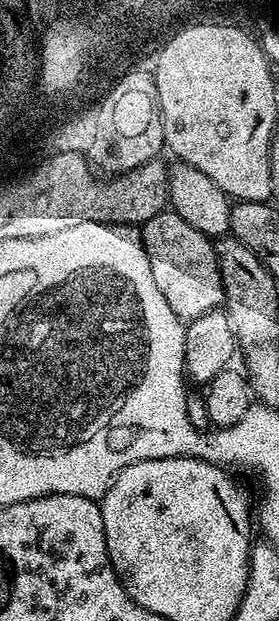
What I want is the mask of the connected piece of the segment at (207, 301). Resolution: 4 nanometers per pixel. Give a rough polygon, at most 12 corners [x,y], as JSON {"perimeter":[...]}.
{"perimeter":[[166,208],[139,227],[181,320],[225,301],[213,239]]}

